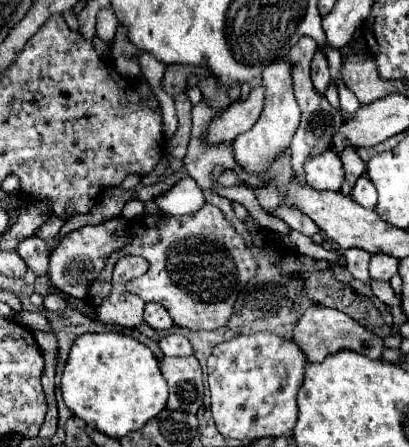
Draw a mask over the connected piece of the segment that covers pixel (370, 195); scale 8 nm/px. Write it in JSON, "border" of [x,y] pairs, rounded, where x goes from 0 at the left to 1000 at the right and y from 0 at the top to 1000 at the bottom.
{"border":[[[883,394],[873,403],[873,412],[863,416],[863,430],[858,430],[858,447],[892,461],[892,465],[917,465],[922,456],[922,430],[912,421],[912,412],[902,407],[897,394]]]}

